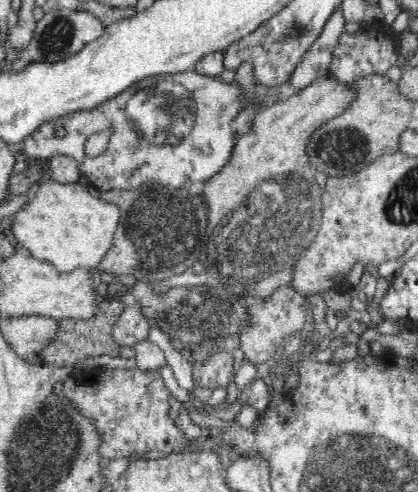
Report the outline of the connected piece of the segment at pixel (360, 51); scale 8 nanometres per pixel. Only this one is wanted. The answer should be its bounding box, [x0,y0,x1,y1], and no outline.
[329,22,402,84]

